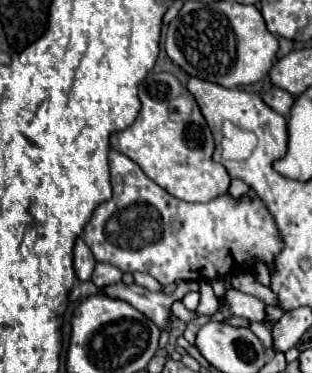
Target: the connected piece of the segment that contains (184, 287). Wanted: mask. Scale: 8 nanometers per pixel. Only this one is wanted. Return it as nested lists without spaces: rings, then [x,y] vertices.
[[[123,281],[117,285],[109,285],[103,287],[103,293],[109,297],[117,297],[117,299],[125,299],[127,303],[131,303],[135,309],[139,309],[141,313],[145,313],[157,327],[171,331],[171,305],[175,301],[181,301],[189,291],[199,291],[199,283],[197,281],[179,281],[179,285],[175,287],[173,293],[151,293],[141,285],[125,285]]]

